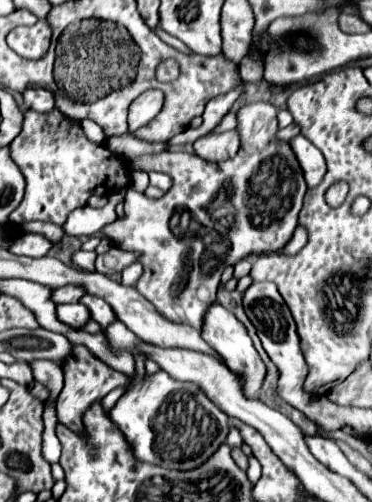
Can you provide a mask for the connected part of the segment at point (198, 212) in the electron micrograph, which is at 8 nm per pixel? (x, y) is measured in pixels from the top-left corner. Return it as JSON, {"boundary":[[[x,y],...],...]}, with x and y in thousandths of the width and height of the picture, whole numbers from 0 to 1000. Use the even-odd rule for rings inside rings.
{"boundary":[[[677,205],[640,221],[645,301],[624,317],[565,325],[522,305],[441,301],[430,309],[382,309],[349,321],[349,333],[366,341],[452,345],[468,357],[468,369],[430,396],[403,396],[387,384],[344,376],[333,392],[333,436],[296,444],[274,456],[274,464],[285,468],[301,460],[301,484],[312,484],[312,492],[376,504],[371,520],[387,528],[387,548],[376,552],[366,580],[446,635],[538,655],[554,616],[581,596],[581,576],[602,532],[634,528],[667,508],[747,500],[785,476],[823,384],[823,361],[780,285],[742,281],[747,259],[742,213],[726,205]]]}

